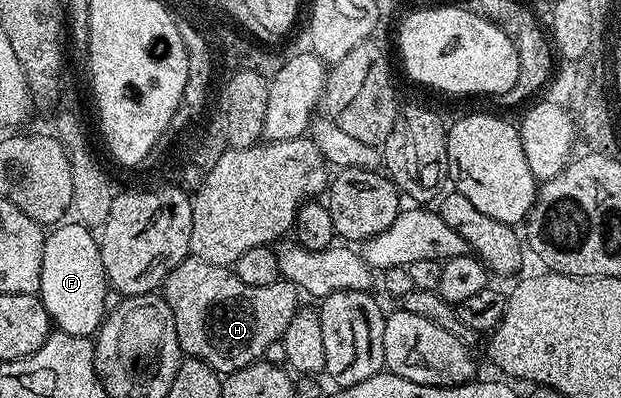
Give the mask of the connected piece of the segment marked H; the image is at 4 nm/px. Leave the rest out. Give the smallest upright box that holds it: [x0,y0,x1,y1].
[163,255,299,375]

